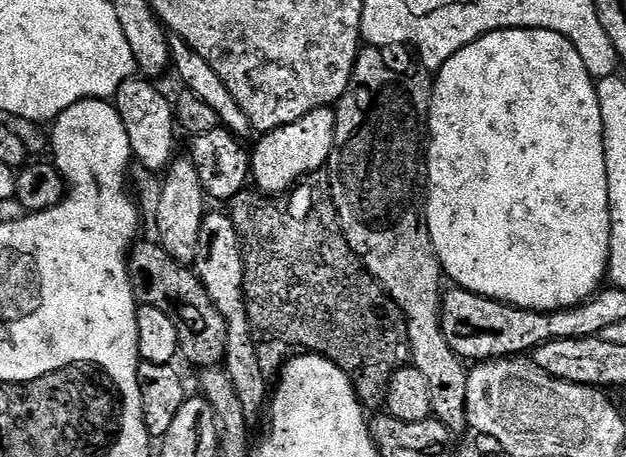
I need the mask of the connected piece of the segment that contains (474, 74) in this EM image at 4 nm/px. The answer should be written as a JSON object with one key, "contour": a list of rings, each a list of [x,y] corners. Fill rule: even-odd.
{"contour":[[[505,28],[484,34],[476,42],[464,46],[464,50],[452,54],[452,58],[448,58],[448,62],[444,62],[442,69],[433,77],[430,93],[430,119],[426,145],[426,221],[432,238],[432,246],[442,264],[443,273],[449,279],[451,276],[454,279],[451,281],[457,287],[469,292],[475,292],[505,304],[514,304],[517,308],[527,308],[537,312],[555,312],[561,308],[575,308],[577,304],[583,304],[603,287],[610,266],[610,207],[608,206],[608,170],[604,170],[604,130],[600,118],[600,98],[597,83],[594,77],[588,74],[588,66],[584,66],[584,58],[580,58],[576,46],[572,46],[572,42],[568,38],[564,38],[559,32],[543,28]]]}

